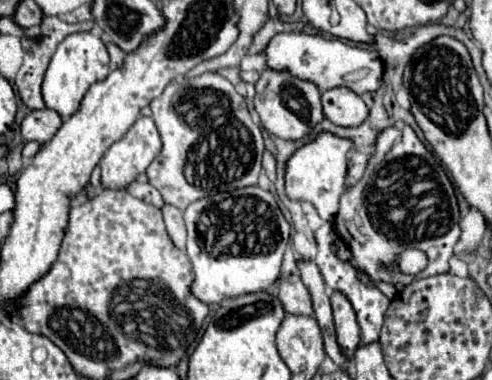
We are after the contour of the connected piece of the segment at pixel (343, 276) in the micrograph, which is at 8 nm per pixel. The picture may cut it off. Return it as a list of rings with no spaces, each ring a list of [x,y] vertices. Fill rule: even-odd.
[[[325,222],[317,232],[315,232],[315,238],[317,238],[317,266],[321,268],[321,274],[325,278],[325,284],[329,288],[333,288],[335,292],[341,292],[347,296],[347,300],[351,302],[355,314],[357,314],[357,322],[359,322],[359,328],[361,328],[361,336],[363,336],[363,344],[373,344],[379,340],[379,332],[381,332],[381,326],[383,326],[383,316],[389,308],[389,298],[385,294],[381,294],[375,286],[367,286],[363,284],[359,278],[357,278],[357,268],[351,264],[351,262],[343,262],[339,260],[333,252],[331,252],[331,244],[337,240],[337,232],[333,228],[331,222]]]

